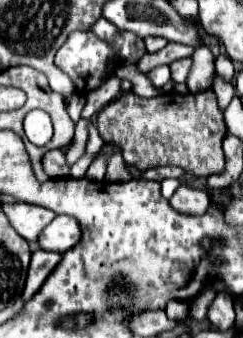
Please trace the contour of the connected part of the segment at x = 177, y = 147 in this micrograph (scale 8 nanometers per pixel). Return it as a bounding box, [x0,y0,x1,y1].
[97,91,227,177]

